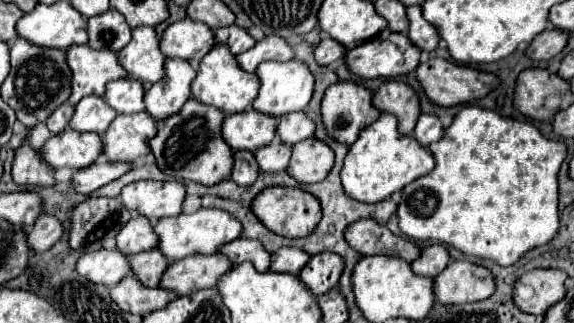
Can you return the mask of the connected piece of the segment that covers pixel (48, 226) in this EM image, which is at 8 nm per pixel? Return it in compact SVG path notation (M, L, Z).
M41 215L33 229L29 231L29 247L35 253L43 253L47 249L51 249L65 233L65 227L61 225L61 221L55 215Z

